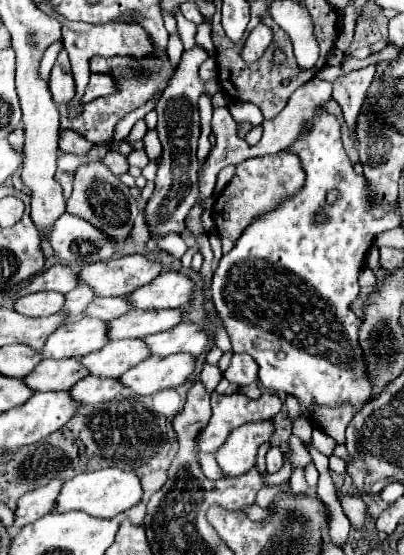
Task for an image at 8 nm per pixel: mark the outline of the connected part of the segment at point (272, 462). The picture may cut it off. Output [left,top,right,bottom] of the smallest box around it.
[267,446,283,472]

